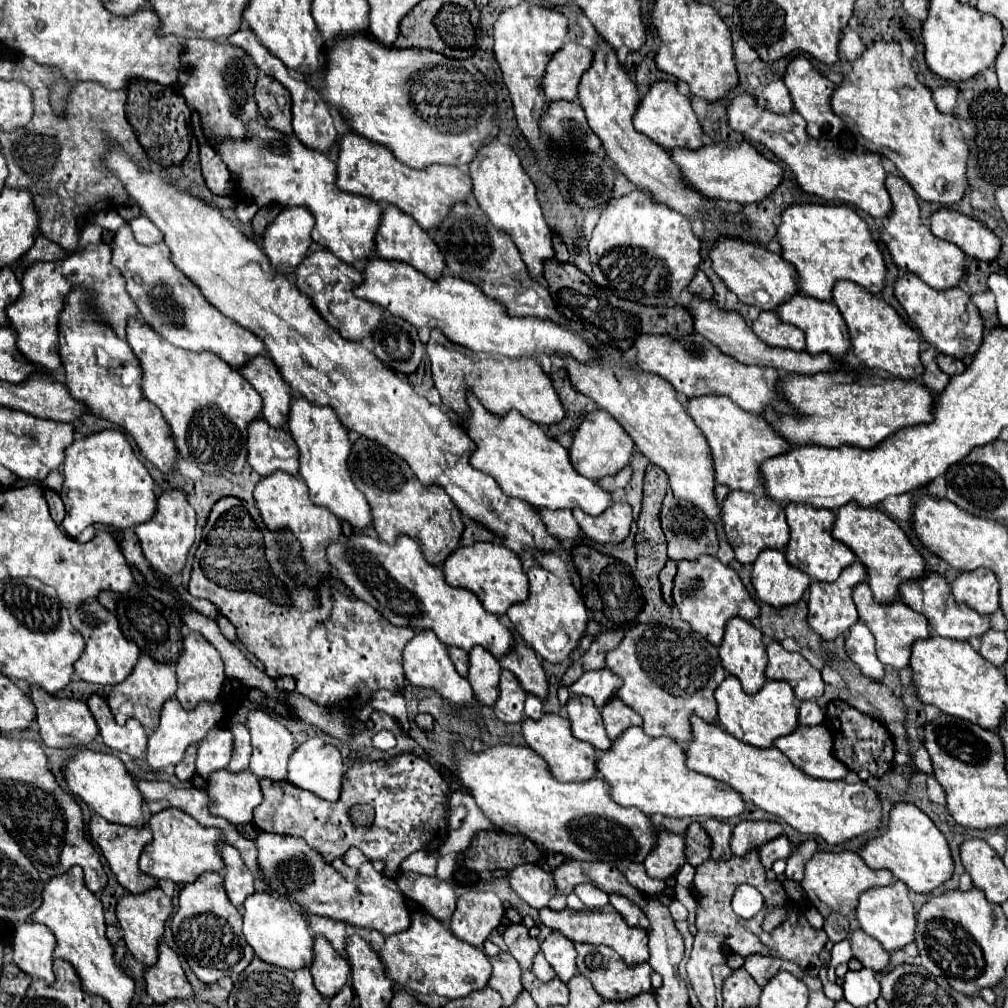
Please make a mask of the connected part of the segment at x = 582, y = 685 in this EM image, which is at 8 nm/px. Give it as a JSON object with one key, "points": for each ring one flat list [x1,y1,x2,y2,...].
{"points":[[608,669,600,671,588,671,584,673,572,687,570,691,574,695,586,695,594,701,596,707,602,707,610,697,616,695,620,687,620,677,612,675]]}

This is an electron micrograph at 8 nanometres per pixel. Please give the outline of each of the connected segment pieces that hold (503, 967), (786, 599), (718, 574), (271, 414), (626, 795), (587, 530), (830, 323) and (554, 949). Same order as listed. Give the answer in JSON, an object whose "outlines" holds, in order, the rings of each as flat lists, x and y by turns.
{"outlines":[[[500,951,496,957,490,957,490,963,492,963,492,975,488,985,502,995,504,1007,508,1007,516,1001,516,997,522,991,522,981,520,981,522,969,520,965,516,965,516,959,504,951]],[[764,549,752,563,752,585,762,603,778,609,800,601,810,587,810,577,788,565,782,551]],[[702,555,694,561,678,563,678,573,674,577,674,603,680,611,680,617,688,621,692,629,698,631,712,645,720,645,722,635,724,635,724,625,730,617,738,615,742,619,752,621,760,613,758,605,752,601,738,573,710,555]],[[258,355,240,369,240,375,248,383,252,383,252,387,262,397,262,417,272,427,284,427,290,409,292,389,286,381,282,381,278,367,266,355]],[[630,727,618,739,612,741,612,747,596,759,596,773,610,787,610,797,624,807,638,807,646,815,666,815,666,817,714,817,728,819,744,811,744,801,740,793,732,791,726,783,720,783,712,777,696,773,686,767,684,749,670,737,648,737,640,727]],[[614,501,598,517,588,515,582,509,574,509,572,513,574,513,580,529,584,531,584,535,596,543,602,543,602,545,604,543,622,543,630,533,630,525,632,525,630,503]],[[794,295,788,301,780,303,776,309,778,317,782,321,788,321,796,327,800,327,806,333,806,341,810,345,810,353,830,353,836,361,844,359,848,347,850,347,850,337,848,337,848,329,846,323,842,321,842,315,838,311,838,307,830,301,818,301,806,295]],[[552,931,540,943,540,949,544,951,546,961,554,967,556,975,564,983,568,983,568,979,578,973,578,969,576,969,576,949,574,949,574,943,568,937,564,937,560,931]]]}

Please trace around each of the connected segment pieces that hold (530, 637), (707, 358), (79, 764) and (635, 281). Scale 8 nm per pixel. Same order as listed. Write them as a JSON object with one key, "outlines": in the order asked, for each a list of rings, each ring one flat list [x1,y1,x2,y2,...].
{"outlines":[[[534,565,526,571,530,581,530,595,526,601,514,603,506,615,514,623,516,633,546,661,560,663,578,645,580,635,588,623,588,609,568,579,558,579,554,573]],[[690,333,684,341,672,341,672,337,660,335,644,335,634,341,636,347,636,365,648,373,664,377,676,393,684,393,686,397,700,397,700,395,726,395,738,407,750,413,764,413,768,405,776,407,780,413,792,413,788,405,778,397,774,391,778,371,772,367,760,365,744,365,734,357,722,353,712,345,706,337,698,333]],[[84,749,66,761,66,765,62,767,62,775,64,775,66,787,76,797,80,797,90,809,102,815,106,821,120,823,120,825,132,825,132,827,144,825,140,791,134,785,134,777,128,773,128,769,118,759,118,755,96,753,96,751]],[[644,189,610,199,588,243,594,267,592,281,610,289,616,297,640,305,676,305,682,289,692,281,700,263,700,241,692,233,688,217,652,205]]]}

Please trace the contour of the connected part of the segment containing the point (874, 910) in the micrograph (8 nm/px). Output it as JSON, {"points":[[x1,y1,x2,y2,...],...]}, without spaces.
{"points":[[902,881,864,891,860,895,860,901,856,907,856,919,862,927,862,931,866,931,874,939,878,939,888,953,902,949,904,945,914,941,914,929,916,929,914,907,912,907,912,901,908,899,908,887]]}

